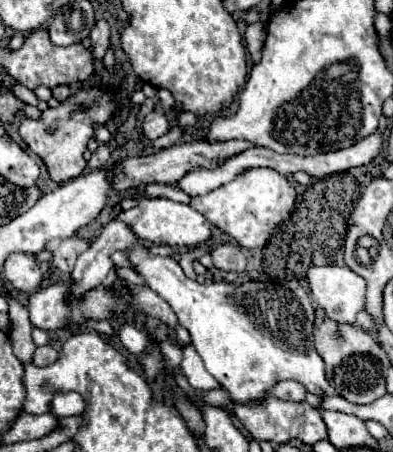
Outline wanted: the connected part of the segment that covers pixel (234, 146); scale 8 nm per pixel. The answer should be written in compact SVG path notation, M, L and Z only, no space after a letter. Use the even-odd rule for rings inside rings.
M231 140L231 142L191 142L191 144L173 144L171 148L165 148L161 152L155 154L147 154L147 156L137 156L137 158L125 158L119 170L111 172L111 184L117 190L127 190L127 188L139 188L145 186L149 182L161 182L161 184L175 184L177 180L181 180L181 176L185 176L189 170L197 168L197 166L205 166L205 168L213 168L221 162L225 162L227 158L231 158L233 154L239 154L247 148L251 148L253 144L243 142L243 140Z

